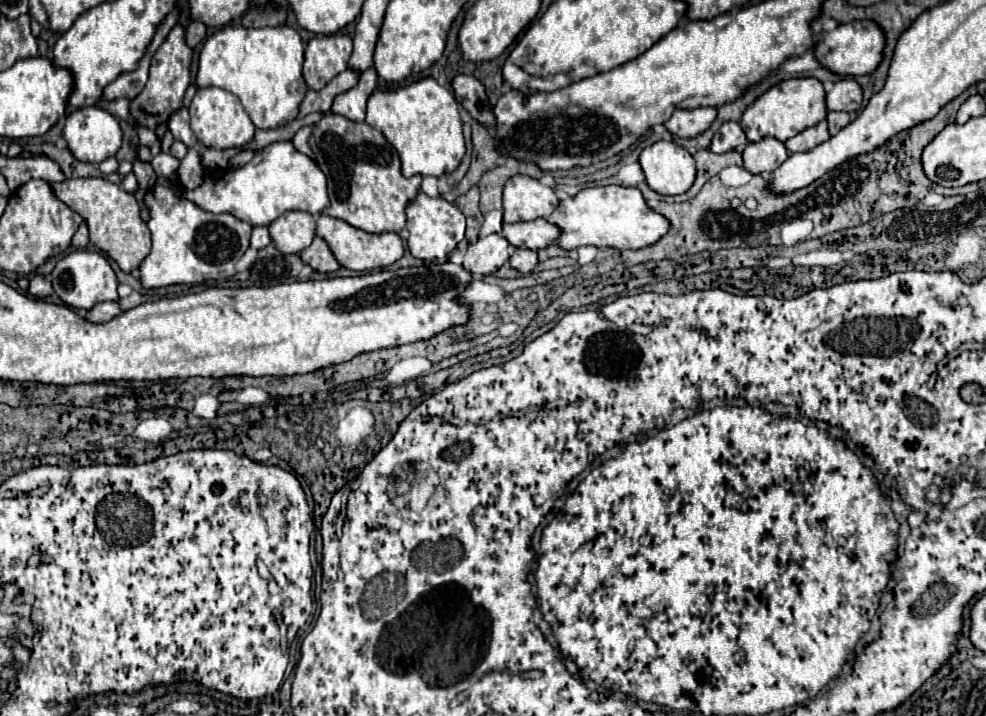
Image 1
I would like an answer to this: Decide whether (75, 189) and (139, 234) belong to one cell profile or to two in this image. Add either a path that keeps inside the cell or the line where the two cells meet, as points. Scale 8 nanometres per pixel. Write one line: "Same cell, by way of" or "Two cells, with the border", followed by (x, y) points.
Same cell, by way of (101, 196)

